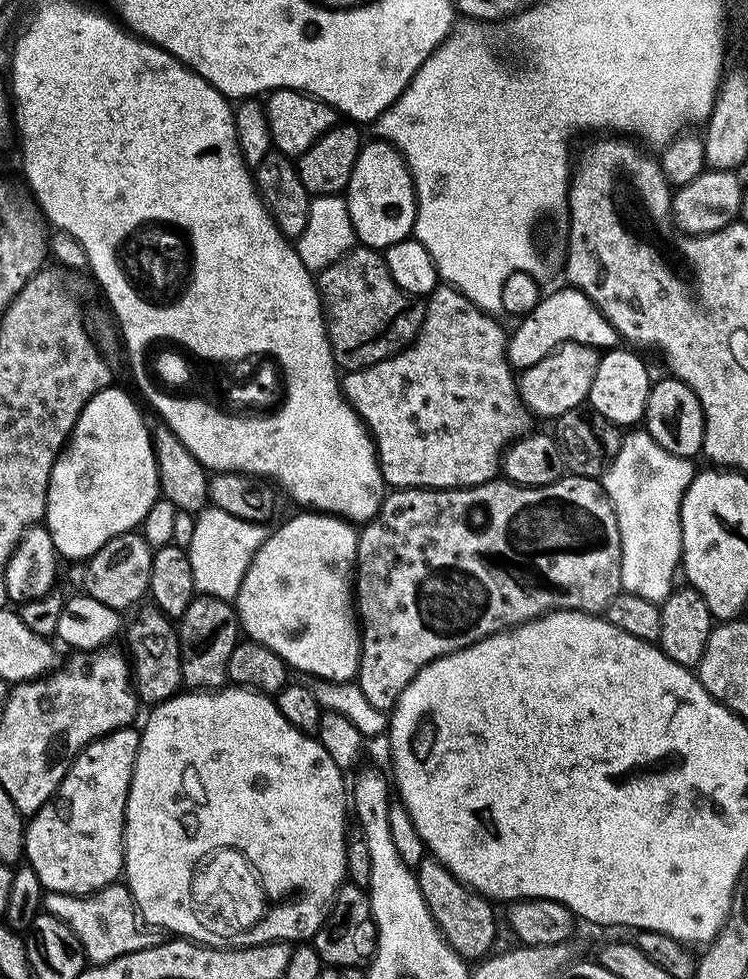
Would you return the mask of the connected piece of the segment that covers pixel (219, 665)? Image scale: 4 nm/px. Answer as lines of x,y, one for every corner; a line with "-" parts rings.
197,595
190,602
190,606
186,606
186,614
182,614
178,618
178,635
180,637
180,661
182,662
184,684
192,690
219,690
225,687
229,683
230,654
234,654
234,646
242,636
235,607
227,599

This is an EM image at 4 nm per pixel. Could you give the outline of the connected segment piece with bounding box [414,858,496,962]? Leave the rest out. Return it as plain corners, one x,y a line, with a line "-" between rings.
425,858
414,871
422,898
445,942
466,962
485,959
493,951
492,943
496,940
496,912
492,909
495,907
479,892
467,888
445,864
435,858

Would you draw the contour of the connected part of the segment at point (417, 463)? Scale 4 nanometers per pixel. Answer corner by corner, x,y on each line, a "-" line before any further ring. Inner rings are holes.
437,286
426,298
424,305
424,321
415,340
395,356
386,358
369,368
357,372
344,372
342,391
345,400
359,414
368,429
376,446
376,459
380,462
380,473
384,476
385,485
397,488
472,488
475,484
486,484
497,479
502,468
502,457
513,442
529,431
528,418
530,412
518,395
518,380
514,369
508,363
507,346
509,337
500,329
495,315
484,312
470,298
451,286

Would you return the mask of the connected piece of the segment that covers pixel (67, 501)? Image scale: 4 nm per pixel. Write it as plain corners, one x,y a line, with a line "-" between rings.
117,386
103,388
82,410
48,483
44,520
61,557
87,561
110,538
139,529
160,496
160,475
150,424

